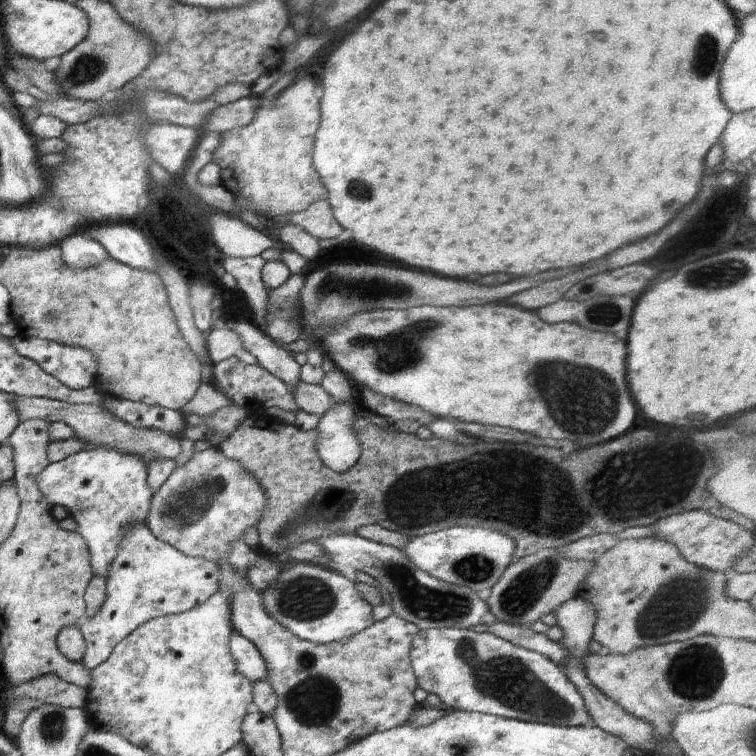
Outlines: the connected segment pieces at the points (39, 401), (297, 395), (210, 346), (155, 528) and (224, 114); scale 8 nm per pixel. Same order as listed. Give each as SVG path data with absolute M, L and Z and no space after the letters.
M22 397L16 402L18 414L23 421L44 418L48 422L64 422L72 428L75 440L82 440L95 448L106 450L120 450L134 458L144 460L150 464L152 460L170 460L181 453L180 439L176 435L166 433L154 428L136 428L126 421L118 418L113 412L104 412L101 404L68 404L68 402L48 399L45 397Z
M304 380L296 384L296 388L292 390L292 396L301 411L316 414L318 417L324 416L336 404L336 400L329 396L322 386L312 385Z
M221 323L208 334L206 350L214 365L243 352L244 342L240 340L240 336L236 332L232 332L228 326Z
M212 445L202 451L194 451L190 460L182 466L176 466L167 482L164 482L158 492L151 493L150 512L146 516L145 526L158 538L182 554L196 556L218 562L230 555L232 544L243 538L242 534L260 522L264 508L268 509L268 498L259 481L254 476L248 476L236 460L230 460L220 452L220 448Z
M249 95L246 98L236 100L236 102L220 105L208 116L206 124L198 131L204 134L210 132L222 134L239 126L246 126L254 120L256 110L262 104L262 99L260 95Z

